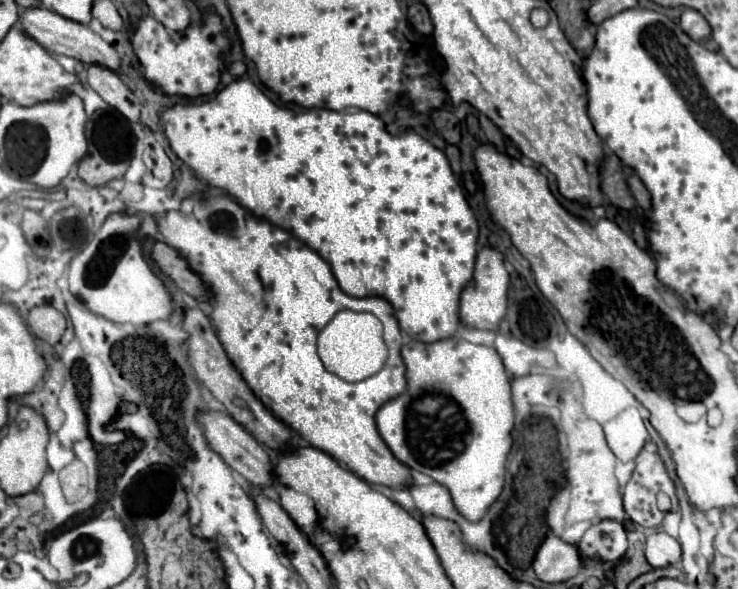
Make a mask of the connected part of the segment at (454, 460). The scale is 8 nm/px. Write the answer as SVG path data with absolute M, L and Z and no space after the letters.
M446 338L432 344L412 340L402 346L402 360L406 366L408 388L378 410L378 432L400 462L446 486L456 510L464 518L476 522L502 492L506 474L504 462L512 448L510 430L514 424L514 406L510 398L510 378L504 370L502 358L490 346Z

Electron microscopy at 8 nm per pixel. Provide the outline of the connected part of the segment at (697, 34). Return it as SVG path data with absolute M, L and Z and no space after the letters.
M686 8L680 16L680 28L696 42L700 42L702 38L710 38L710 24L698 10Z

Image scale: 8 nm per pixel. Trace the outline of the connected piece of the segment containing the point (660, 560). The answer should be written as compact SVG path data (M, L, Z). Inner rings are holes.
M654 532L646 538L646 560L652 568L666 568L670 564L676 564L682 556L680 544L676 538L668 536L666 532Z

